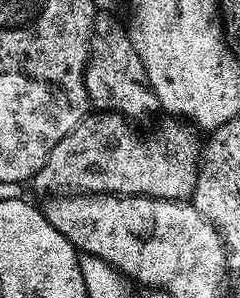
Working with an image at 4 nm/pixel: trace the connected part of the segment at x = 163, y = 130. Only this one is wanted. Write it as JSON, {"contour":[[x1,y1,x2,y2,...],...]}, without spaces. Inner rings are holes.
{"contour":[[90,112,71,132,63,135,59,143,55,143,51,155,47,155,43,167,33,176,32,188,49,195,57,195,65,190,94,195,112,193,130,197,154,197,160,201,183,201,192,198,197,182,197,166,201,164,203,152,203,137,200,137,202,134,185,119,165,120,169,121,163,122,158,129,153,129,150,133,136,133,129,126,132,125,130,118,120,113]]}

